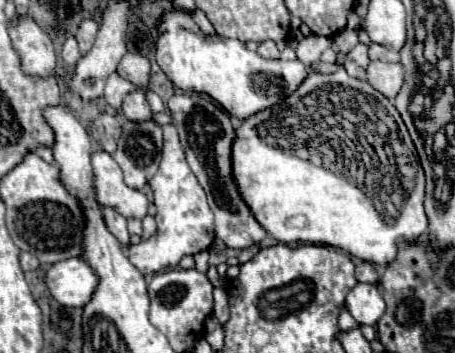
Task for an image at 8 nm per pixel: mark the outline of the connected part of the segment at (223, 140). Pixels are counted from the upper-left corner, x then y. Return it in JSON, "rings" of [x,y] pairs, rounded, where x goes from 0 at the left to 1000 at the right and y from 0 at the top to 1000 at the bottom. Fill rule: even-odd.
{"rings":[[[435,263],[382,269],[369,286],[369,303],[378,320],[378,354],[391,365],[396,405],[409,433],[409,456],[435,518],[453,541],[457,581],[470,603],[475,671],[505,705],[545,705],[558,688],[571,688],[585,671],[585,654],[580,643],[571,643],[571,632],[527,558],[510,496],[510,405],[519,394],[519,371],[505,326],[497,326],[497,314],[470,280],[448,280]]]}

